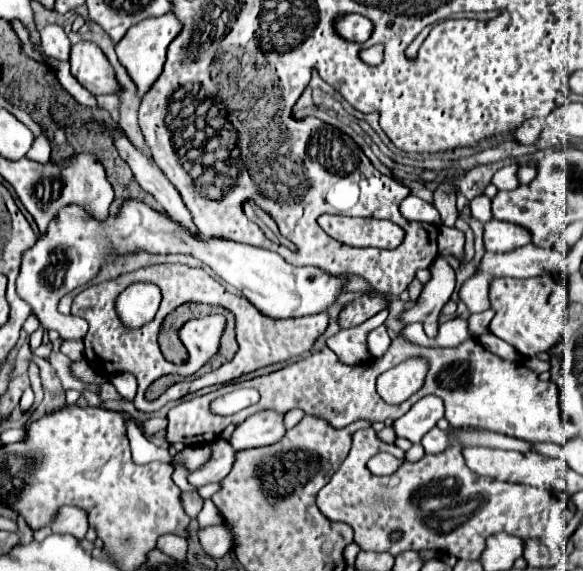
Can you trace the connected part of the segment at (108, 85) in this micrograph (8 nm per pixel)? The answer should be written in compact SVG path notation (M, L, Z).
M78 42L70 52L72 76L94 96L96 94L116 94L118 82L108 58L94 42Z

